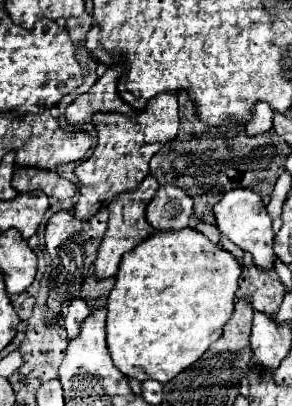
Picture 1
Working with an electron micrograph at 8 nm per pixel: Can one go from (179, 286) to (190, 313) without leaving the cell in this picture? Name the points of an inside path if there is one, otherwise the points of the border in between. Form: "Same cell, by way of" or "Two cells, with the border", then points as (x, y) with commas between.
Same cell, by way of (182, 299)

